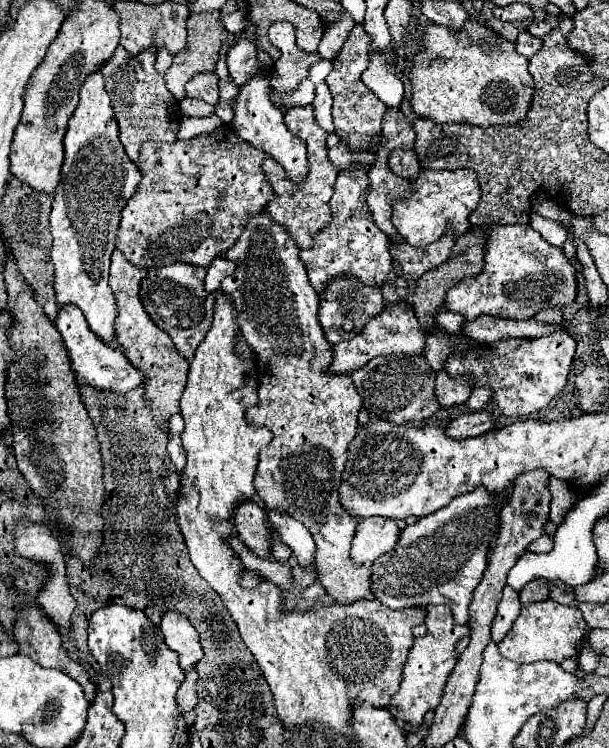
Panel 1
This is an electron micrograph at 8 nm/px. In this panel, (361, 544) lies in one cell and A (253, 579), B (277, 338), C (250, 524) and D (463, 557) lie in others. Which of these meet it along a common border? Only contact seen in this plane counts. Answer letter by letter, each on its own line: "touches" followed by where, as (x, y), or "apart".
A: apart
B: touches (350, 548)
C: apart
D: touches (387, 551)

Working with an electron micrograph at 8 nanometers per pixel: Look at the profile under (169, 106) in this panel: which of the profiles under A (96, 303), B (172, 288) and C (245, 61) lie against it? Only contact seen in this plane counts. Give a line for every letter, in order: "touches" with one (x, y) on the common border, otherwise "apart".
A: touches (115, 117)
B: apart
C: apart

